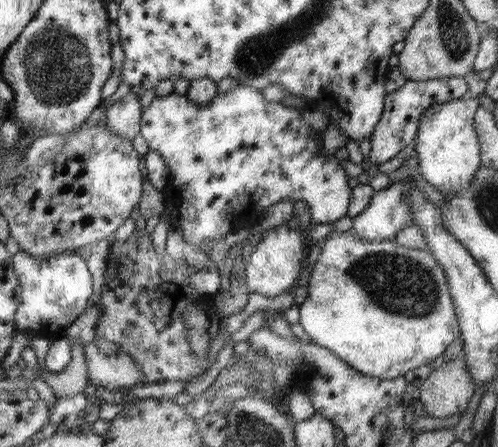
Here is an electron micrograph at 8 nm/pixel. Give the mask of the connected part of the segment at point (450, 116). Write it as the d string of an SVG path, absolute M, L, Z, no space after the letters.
M467 95L426 110L418 124L418 135L414 141L419 174L442 195L464 192L480 168L481 148L474 128L478 106L481 106L480 97Z

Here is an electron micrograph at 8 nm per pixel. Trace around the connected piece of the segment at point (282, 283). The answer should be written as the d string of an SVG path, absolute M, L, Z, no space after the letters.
M286 223L275 226L262 235L262 241L255 246L254 253L246 264L245 282L249 293L272 298L286 293L288 288L294 286L302 270L302 260L306 258L306 254L304 254L302 236L297 230L290 229Z

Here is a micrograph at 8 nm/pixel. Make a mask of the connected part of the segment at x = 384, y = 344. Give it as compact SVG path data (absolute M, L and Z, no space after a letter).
M353 228L348 230L348 232L331 232L327 236L326 242L324 242L324 248L315 250L314 266L308 281L306 286L308 288L308 296L305 302L298 306L300 314L299 323L308 333L314 344L327 348L335 356L338 356L340 360L344 361L345 364L352 366L358 373L362 373L365 376L382 379L404 376L407 372L418 367L431 364L440 355L445 355L450 343L460 337L459 322L452 298L450 297L446 274L444 269L438 265L436 257L430 252L422 251L421 249L405 248L395 241L366 240L365 237L358 237Z

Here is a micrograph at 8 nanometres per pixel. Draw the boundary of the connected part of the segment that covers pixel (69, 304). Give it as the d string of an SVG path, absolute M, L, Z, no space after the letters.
M19 251L14 256L17 276L22 276L22 308L18 308L18 330L38 337L61 333L88 306L92 296L92 276L80 254L55 254L46 261Z

